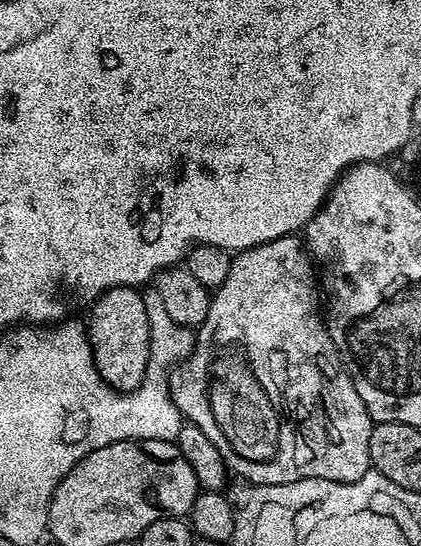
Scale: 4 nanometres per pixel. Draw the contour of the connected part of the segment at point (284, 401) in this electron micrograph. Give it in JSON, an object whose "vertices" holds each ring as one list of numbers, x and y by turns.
{"vertices":[[298,235,282,236,273,242,267,242,256,248,247,248,238,253,231,261,228,278,221,287,214,289,209,306,209,314,193,340,191,355,178,366,171,369,169,383,171,401,179,408,188,425,200,428,213,446,219,451,223,463,233,473,252,480,252,485,292,484,298,480,332,480,333,482,357,482,365,473,372,471,369,454,369,434,373,427,371,416,367,412,367,403,357,394,351,381,351,375,343,366,339,351,331,341,331,332,325,323,324,313,319,312,321,288,317,283,317,268]]}

